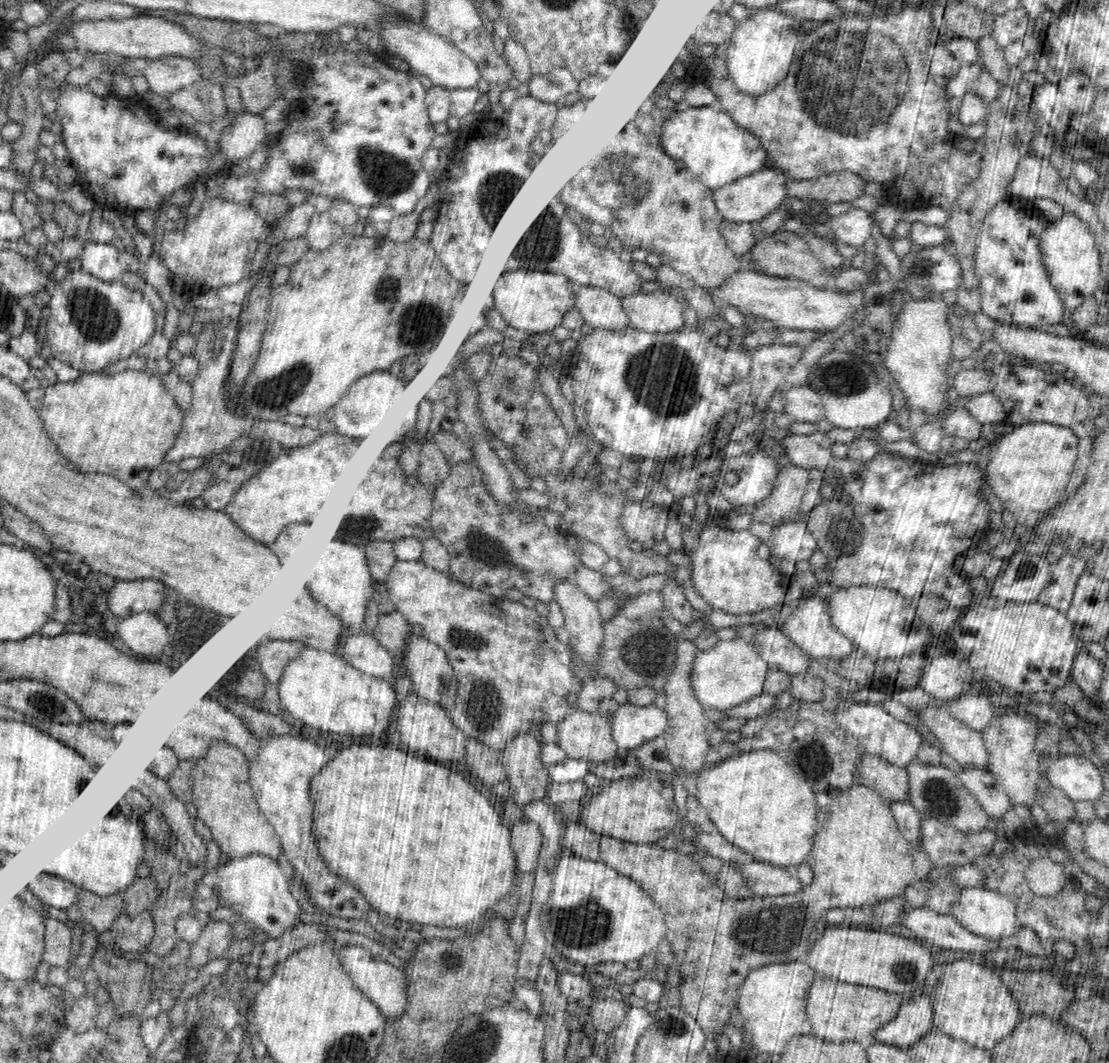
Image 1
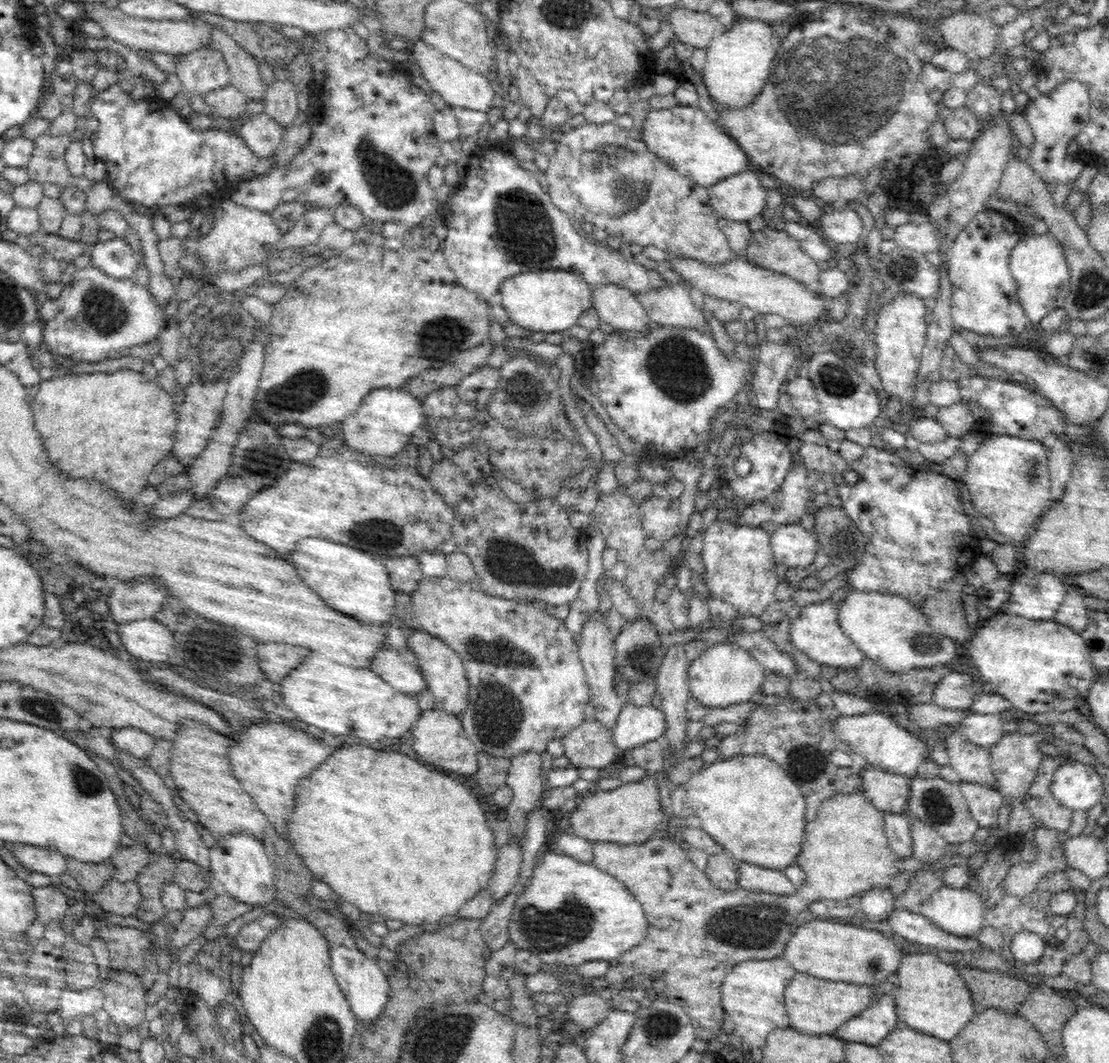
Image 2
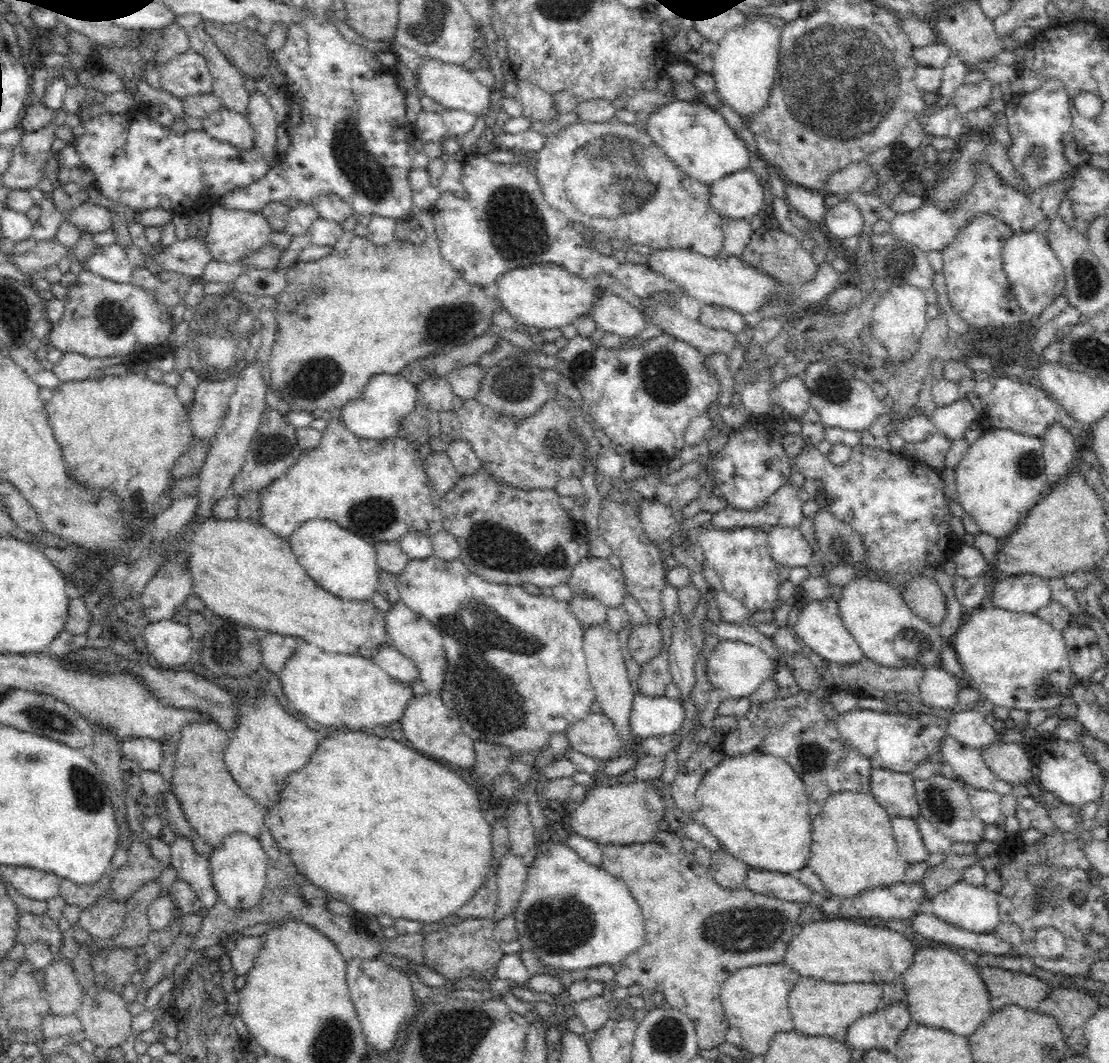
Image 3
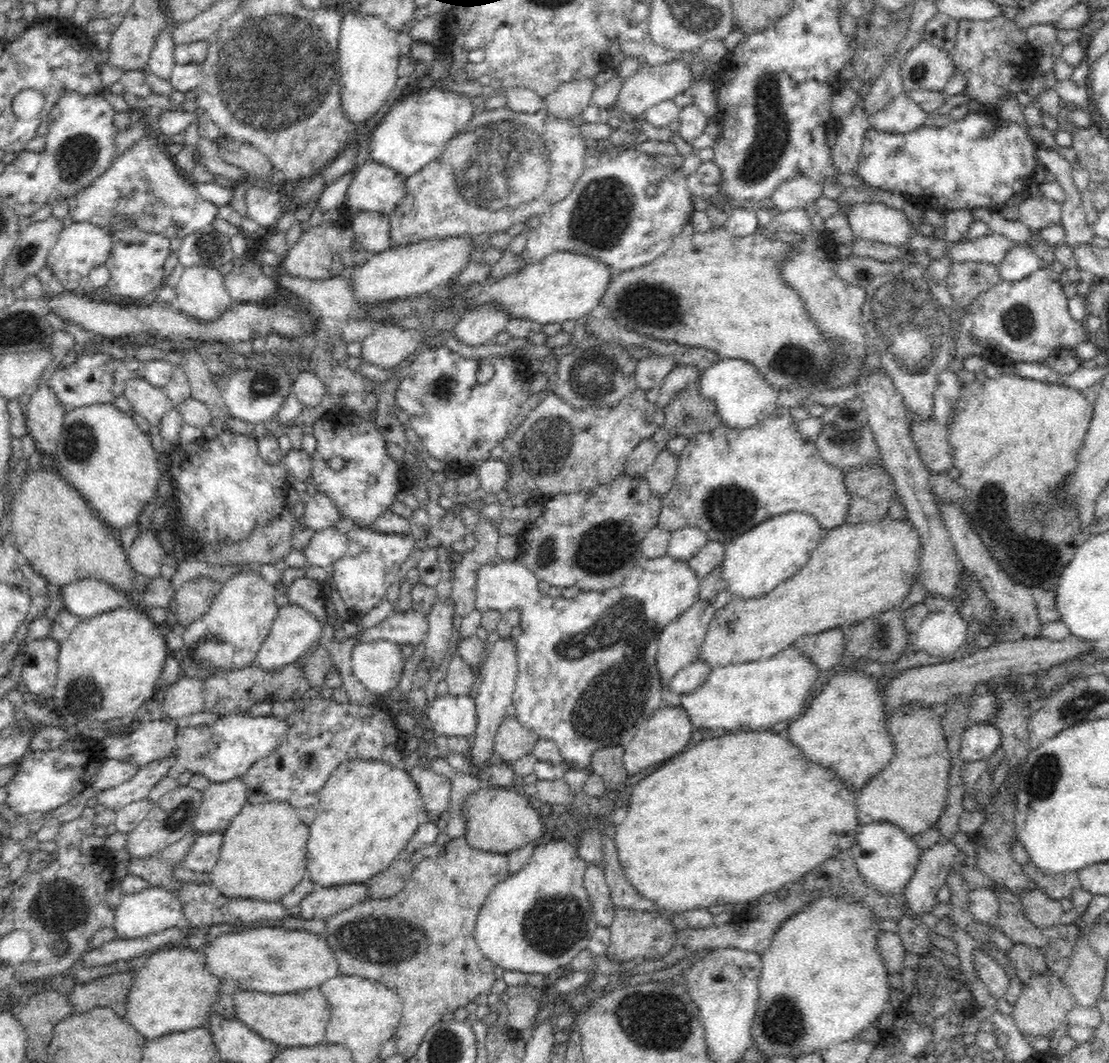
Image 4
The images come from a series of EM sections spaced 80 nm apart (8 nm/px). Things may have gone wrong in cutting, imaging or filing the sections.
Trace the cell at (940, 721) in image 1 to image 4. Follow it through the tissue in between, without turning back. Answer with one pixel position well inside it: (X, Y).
(117, 797)

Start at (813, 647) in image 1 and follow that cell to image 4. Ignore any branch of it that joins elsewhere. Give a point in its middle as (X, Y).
(294, 631)

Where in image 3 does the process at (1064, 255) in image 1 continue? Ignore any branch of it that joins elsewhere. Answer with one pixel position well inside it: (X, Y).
(1036, 278)

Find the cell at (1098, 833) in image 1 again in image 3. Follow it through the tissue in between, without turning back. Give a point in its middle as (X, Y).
(1104, 856)

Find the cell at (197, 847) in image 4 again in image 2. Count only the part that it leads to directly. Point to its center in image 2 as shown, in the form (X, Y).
(897, 825)

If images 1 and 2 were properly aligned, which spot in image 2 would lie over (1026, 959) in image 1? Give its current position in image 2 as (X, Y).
(988, 954)

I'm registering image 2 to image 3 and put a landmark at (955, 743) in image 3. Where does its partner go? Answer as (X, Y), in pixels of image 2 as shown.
(965, 747)

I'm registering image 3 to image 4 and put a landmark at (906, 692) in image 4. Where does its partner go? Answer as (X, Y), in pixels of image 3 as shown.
(203, 696)

